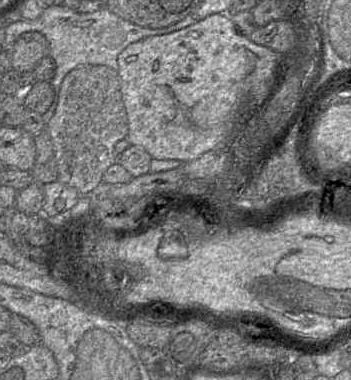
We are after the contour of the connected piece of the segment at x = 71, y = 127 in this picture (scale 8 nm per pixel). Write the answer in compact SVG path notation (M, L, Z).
M83 65L71 70L61 83L57 107L45 131L53 143L58 181L75 188L80 196L88 196L102 182L105 171L118 161L114 146L128 134L118 71L103 65Z

